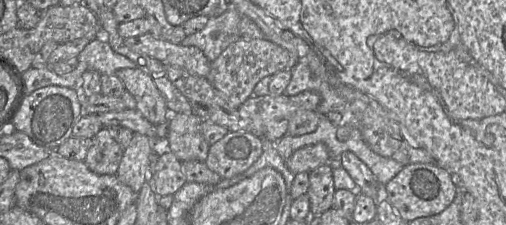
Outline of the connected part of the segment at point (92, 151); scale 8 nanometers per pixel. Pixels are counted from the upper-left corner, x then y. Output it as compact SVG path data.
M102 128L92 139L84 160L87 167L101 175L116 175L124 149L112 137L109 128Z

